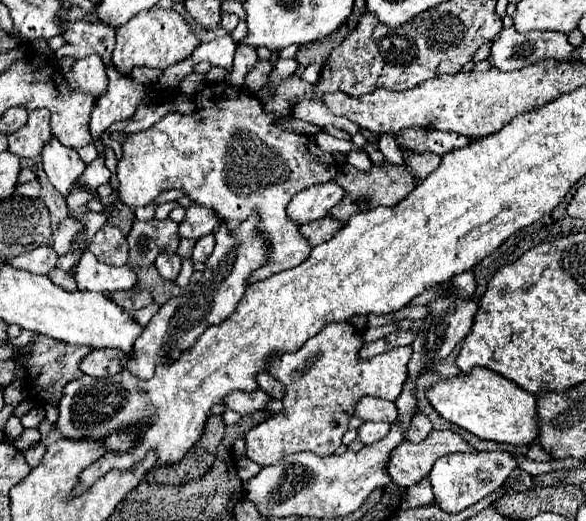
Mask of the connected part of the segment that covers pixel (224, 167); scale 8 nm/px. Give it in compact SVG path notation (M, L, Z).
M215 83L205 85L205 89L197 95L193 95L195 113L193 115L165 115L159 123L149 127L147 131L129 135L123 145L123 157L119 165L119 199L135 209L149 205L161 191L167 189L185 189L185 193L205 207L211 207L221 221L229 223L229 229L235 229L237 223L241 223L251 213L261 215L259 231L269 237L271 243L271 261L257 269L251 275L251 283L263 281L265 277L271 277L275 273L281 273L285 269L291 269L299 263L303 263L309 253L311 245L309 239L305 239L299 231L299 225L293 223L293 219L287 217L287 205L295 193L309 187L309 183L325 183L335 179L337 175L337 163L327 153L323 153L311 135L305 133L291 133L275 125L273 121L277 117L265 115L261 101L249 91L241 87L231 87L227 83Z

